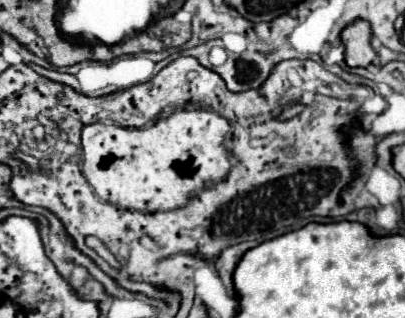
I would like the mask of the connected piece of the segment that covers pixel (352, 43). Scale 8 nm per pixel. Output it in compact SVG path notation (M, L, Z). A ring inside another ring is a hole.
M355 21L345 27L341 41L345 45L345 63L347 67L367 67L375 61L377 53L371 47L371 25L367 21Z

